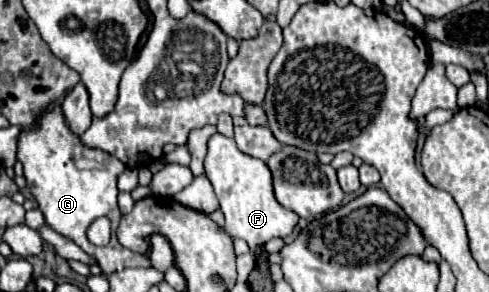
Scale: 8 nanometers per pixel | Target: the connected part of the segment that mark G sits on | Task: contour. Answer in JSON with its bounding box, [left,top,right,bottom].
[17,102,151,274]

